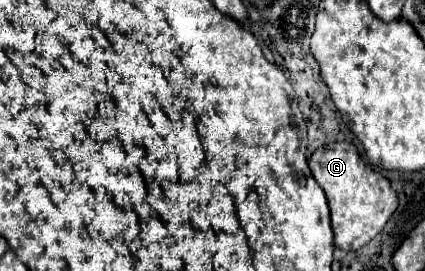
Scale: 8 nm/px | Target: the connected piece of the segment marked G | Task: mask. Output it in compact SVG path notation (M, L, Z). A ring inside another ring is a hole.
M328 143L316 149L310 157L310 171L326 193L334 229L334 245L338 249L358 251L360 247L364 247L382 231L382 227L398 207L398 195L390 187L390 181L386 179L386 183L382 183L384 177L366 161L362 161L358 149L352 143Z

